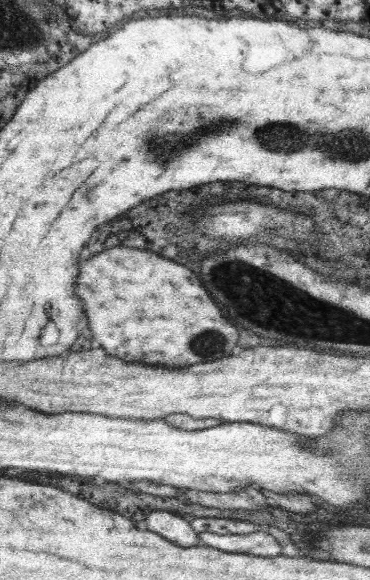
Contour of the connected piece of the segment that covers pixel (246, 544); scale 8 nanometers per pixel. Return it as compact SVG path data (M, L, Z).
M267 528L247 534L227 534L201 532L199 546L214 547L227 553L245 553L259 557L275 557L281 553L281 545Z

